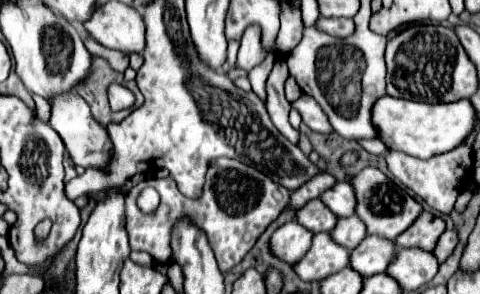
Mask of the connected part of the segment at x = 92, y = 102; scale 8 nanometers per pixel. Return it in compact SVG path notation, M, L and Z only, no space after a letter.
M92 56L92 74L88 74L88 78L84 82L78 82L74 86L76 94L80 94L88 106L92 108L92 116L96 118L96 122L100 122L104 126L104 112L110 116L110 120L114 122L120 122L128 110L122 110L122 112L110 112L108 108L108 96L106 96L106 90L112 82L118 82L118 84L124 84L124 74L120 72L114 72L108 64L104 66L104 60L98 58L98 56Z

